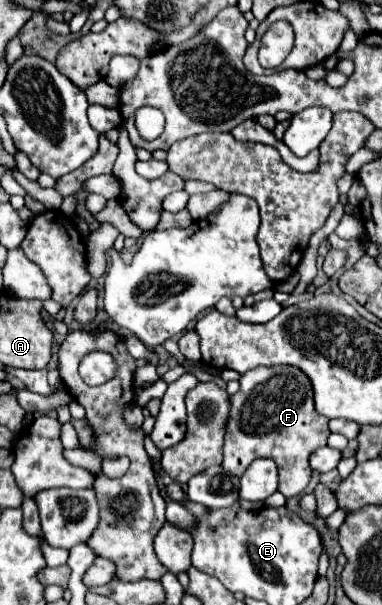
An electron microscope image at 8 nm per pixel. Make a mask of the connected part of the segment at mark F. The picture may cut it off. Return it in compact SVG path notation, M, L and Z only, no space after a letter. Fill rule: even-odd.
M258 366L254 370L248 370L240 378L240 390L230 398L230 418L226 424L226 442L224 442L224 462L222 468L232 472L234 476L242 476L244 470L250 466L256 458L272 458L278 466L280 474L280 492L290 498L302 494L302 490L310 482L312 468L308 464L310 454L316 448L326 446L326 440L330 436L328 430L328 418L320 416L314 410L314 394L312 394L312 382L310 378L296 366Z

